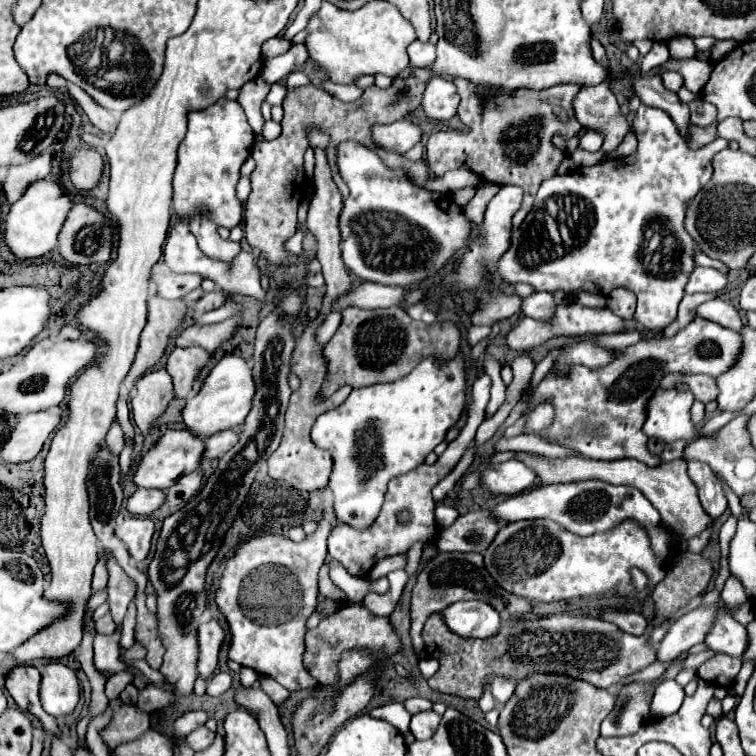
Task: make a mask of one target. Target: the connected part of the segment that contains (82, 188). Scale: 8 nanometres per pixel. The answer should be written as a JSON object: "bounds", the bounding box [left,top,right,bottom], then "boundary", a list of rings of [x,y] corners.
{"bounds":[69,148,103,192],"boundary":[[[79,148],[71,156],[71,172],[69,178],[77,192],[87,192],[99,184],[103,172],[101,156],[91,148]]]}

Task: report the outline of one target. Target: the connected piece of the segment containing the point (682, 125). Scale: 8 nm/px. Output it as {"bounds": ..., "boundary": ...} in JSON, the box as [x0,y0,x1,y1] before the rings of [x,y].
{"bounds":[629,74,689,136],"boundary":[[[629,74],[633,86],[635,86],[635,94],[641,98],[643,104],[647,106],[655,106],[665,110],[673,122],[677,124],[679,132],[683,136],[687,136],[687,126],[689,126],[689,106],[685,102],[679,100],[679,96],[671,90],[667,90],[663,86],[663,80],[659,76],[651,76],[651,78],[641,78],[641,74]]]}

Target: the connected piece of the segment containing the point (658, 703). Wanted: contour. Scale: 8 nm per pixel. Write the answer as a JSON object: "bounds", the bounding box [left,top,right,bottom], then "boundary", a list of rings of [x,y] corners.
{"bounds":[651,680,685,716],"boundary":[[[665,680],[659,690],[655,690],[653,704],[651,704],[651,714],[655,716],[669,716],[675,714],[681,708],[681,702],[685,698],[685,690],[675,682],[675,680]]]}

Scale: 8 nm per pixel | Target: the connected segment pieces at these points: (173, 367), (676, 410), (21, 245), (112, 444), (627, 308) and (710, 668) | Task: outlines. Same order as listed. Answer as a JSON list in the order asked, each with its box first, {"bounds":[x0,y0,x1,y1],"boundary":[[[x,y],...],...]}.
[{"bounds":[166,348,213,398],"boundary":[[[175,348],[166,362],[166,369],[175,386],[175,398],[187,398],[192,385],[213,354],[203,348]]]},{"bounds":[643,388,697,442],"boundary":[[[657,388],[647,402],[643,432],[663,442],[675,442],[681,438],[693,442],[697,436],[697,430],[689,418],[693,400],[695,398],[691,392]]]},{"bounds":[3,178,73,260],"boundary":[[[51,178],[33,182],[27,188],[27,192],[11,206],[11,212],[9,212],[7,220],[5,220],[3,238],[5,238],[7,246],[9,246],[9,250],[21,260],[25,260],[25,258],[41,258],[43,254],[53,250],[57,246],[57,236],[59,236],[71,208],[73,208],[73,200],[59,186],[59,182],[55,182]]]},{"bounds":[107,424,123,456],"boundary":[[[113,424],[111,432],[107,434],[107,448],[115,456],[121,454],[121,450],[123,450],[123,432],[121,432],[121,426],[119,424]]]},{"bounds":[607,288,637,320],"boundary":[[[619,288],[607,296],[607,308],[623,320],[633,320],[635,302],[637,302],[635,294],[629,290],[623,290],[623,288]]]},{"bounds":[697,654,741,688],"boundary":[[[717,654],[715,658],[709,658],[707,664],[701,664],[697,676],[709,684],[731,688],[739,670],[741,670],[741,660],[735,660],[725,654]]]}]

